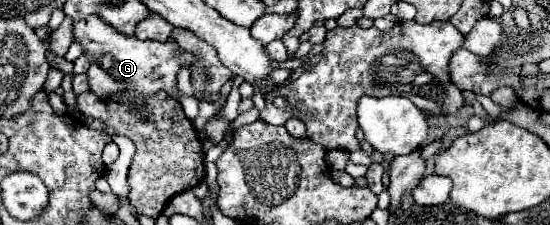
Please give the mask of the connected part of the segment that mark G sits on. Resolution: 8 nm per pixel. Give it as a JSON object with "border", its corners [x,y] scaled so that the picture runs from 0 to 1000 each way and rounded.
{"border":[[[160,76],[156,93],[138,102],[135,164],[149,191],[153,227],[164,236],[164,307],[156,333],[164,360],[164,404],[171,404],[171,422],[182,440],[225,404],[251,404],[258,422],[284,422],[291,404],[302,404],[313,440],[327,449],[320,333],[331,298],[360,280],[356,244],[324,218],[316,182],[255,182],[247,164],[207,138],[178,76]]]}

